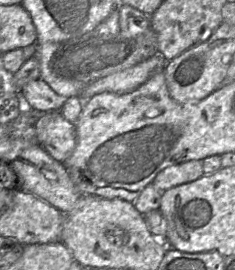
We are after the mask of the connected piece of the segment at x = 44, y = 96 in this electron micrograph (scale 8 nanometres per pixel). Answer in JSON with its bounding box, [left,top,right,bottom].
[21,79,66,112]

